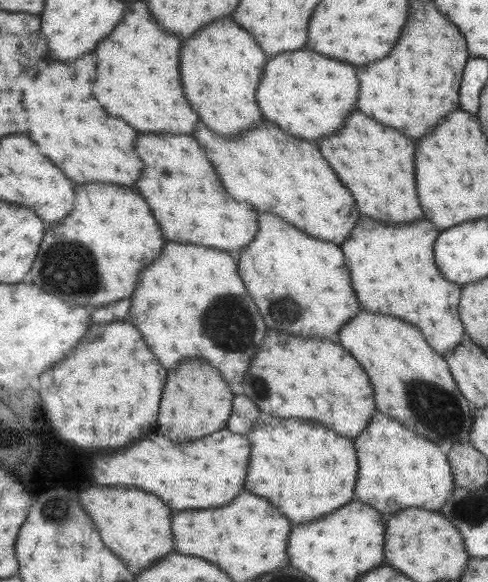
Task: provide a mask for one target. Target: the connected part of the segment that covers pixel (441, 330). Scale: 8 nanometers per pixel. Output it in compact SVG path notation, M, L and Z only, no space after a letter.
M369 217L359 219L359 227L351 230L340 248L345 253L346 267L350 268L353 288L358 302L367 311L387 311L418 327L430 346L439 354L453 350L466 337L461 320L461 284L448 280L433 261L433 243L439 235L431 221L391 224L379 223Z

